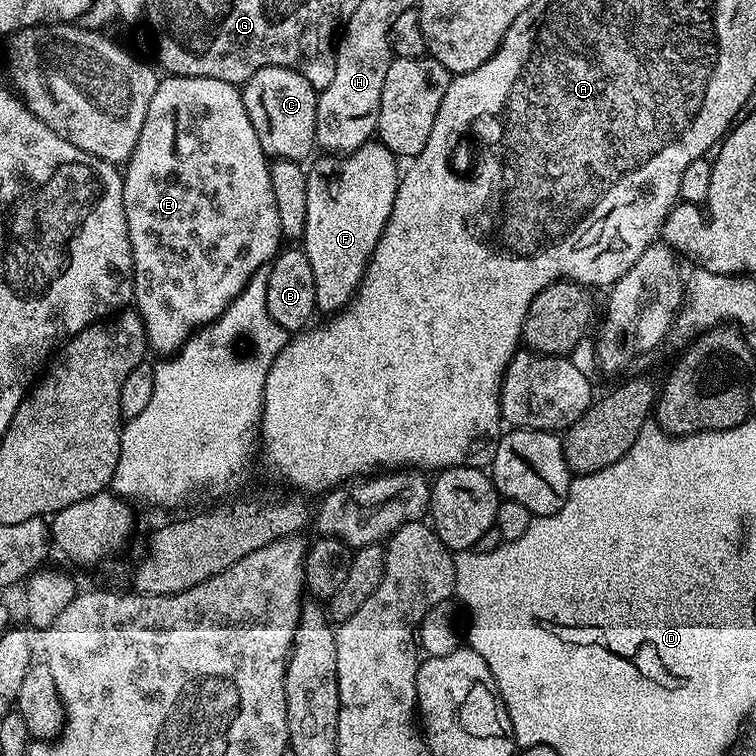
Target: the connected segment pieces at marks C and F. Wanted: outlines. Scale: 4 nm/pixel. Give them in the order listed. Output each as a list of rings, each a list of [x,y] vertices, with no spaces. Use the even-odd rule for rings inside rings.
[[[266,66],[244,83],[242,95],[246,114],[250,114],[250,126],[254,126],[254,134],[258,134],[264,155],[281,160],[307,161],[307,156],[316,148],[317,89],[294,70]]]
[[[369,142],[353,152],[328,154],[323,158],[325,160],[318,161],[308,172],[306,230],[302,237],[302,247],[314,270],[316,307],[321,313],[335,314],[350,303],[360,289],[360,283],[364,281],[364,271],[374,254],[374,246],[378,246],[382,230],[390,218],[402,172],[396,169],[396,155],[379,142]]]

